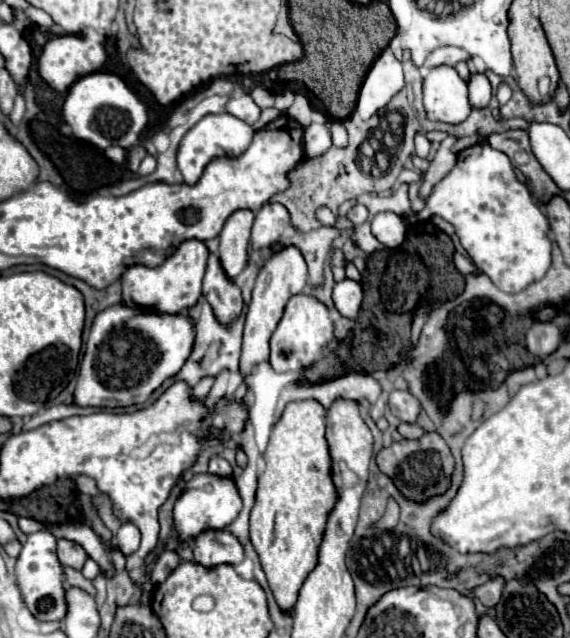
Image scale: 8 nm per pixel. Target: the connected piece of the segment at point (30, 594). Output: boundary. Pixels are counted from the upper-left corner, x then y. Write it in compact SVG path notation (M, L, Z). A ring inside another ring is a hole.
M38 531L28 535L22 551L16 559L16 577L20 593L30 609L40 621L60 621L66 615L66 591L64 591L64 567L56 557L56 537L48 531Z

